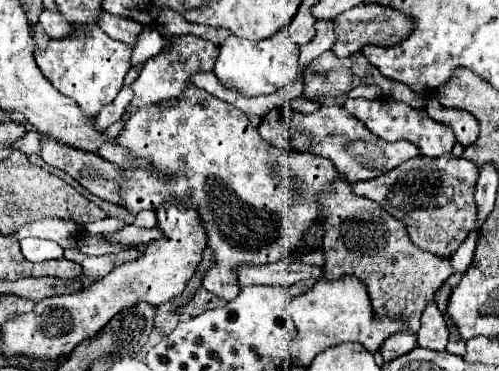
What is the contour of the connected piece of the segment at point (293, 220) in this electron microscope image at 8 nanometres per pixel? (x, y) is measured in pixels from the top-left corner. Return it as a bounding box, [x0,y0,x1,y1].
[116,83,338,301]

